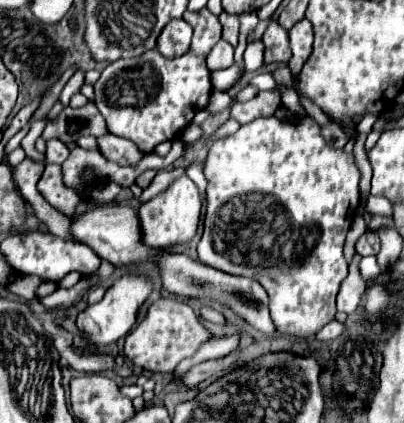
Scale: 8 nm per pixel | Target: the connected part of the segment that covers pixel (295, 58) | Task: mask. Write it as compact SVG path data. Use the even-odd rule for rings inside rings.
M308 19L298 21L292 29L290 29L290 47L292 47L292 61L288 63L292 77L296 79L304 61L310 57L312 53L312 41L314 41L314 33L312 33L312 23Z

